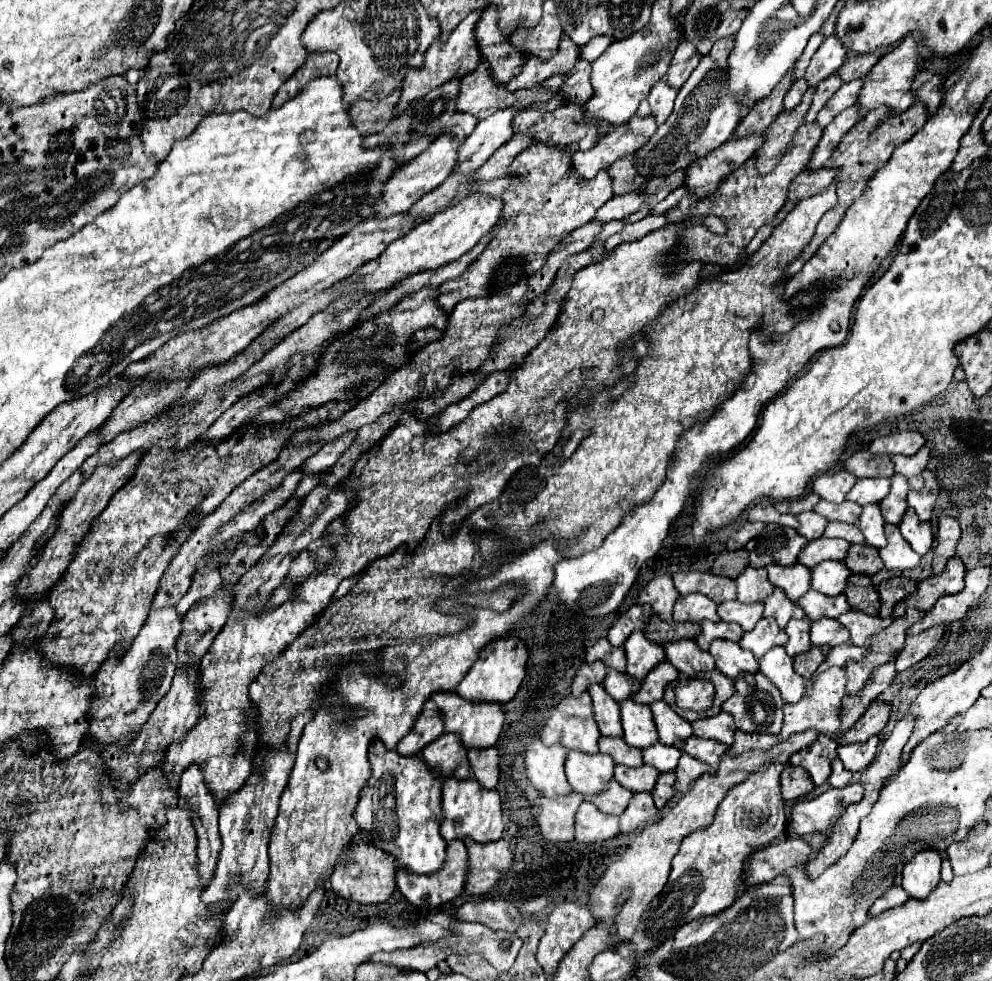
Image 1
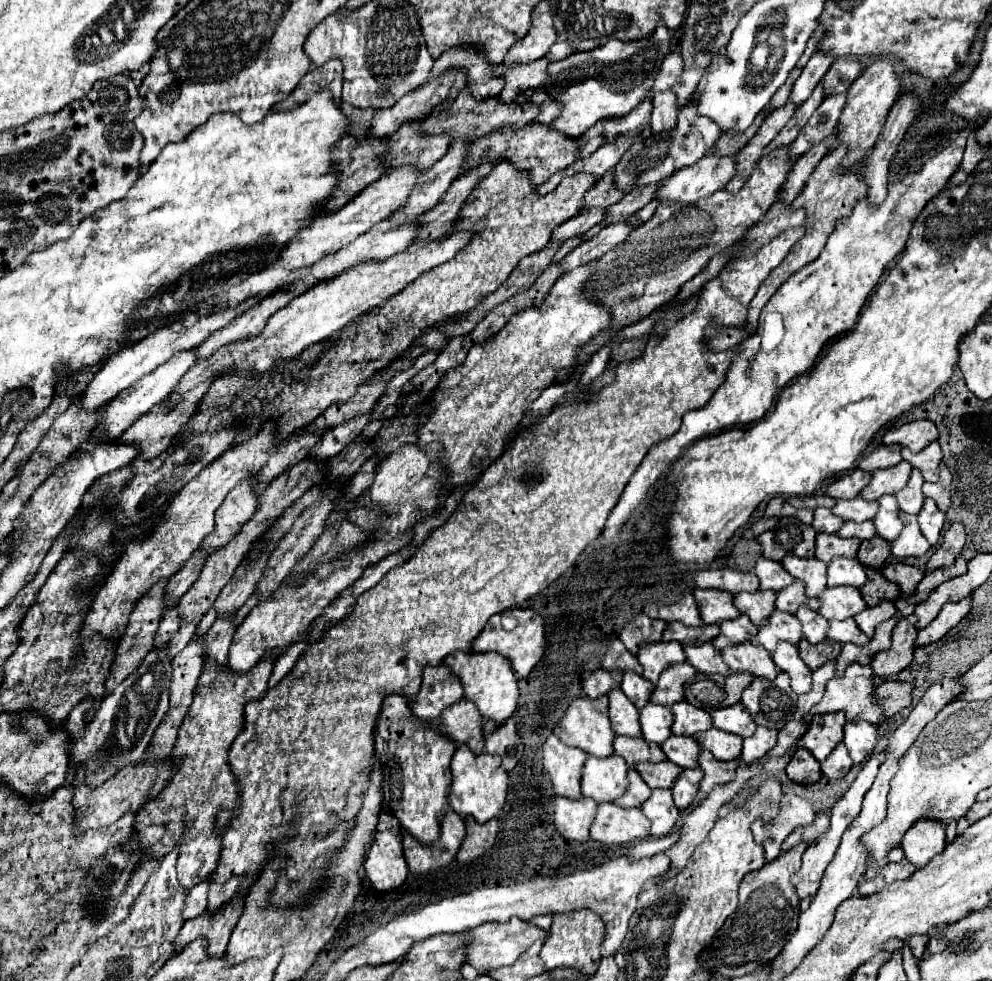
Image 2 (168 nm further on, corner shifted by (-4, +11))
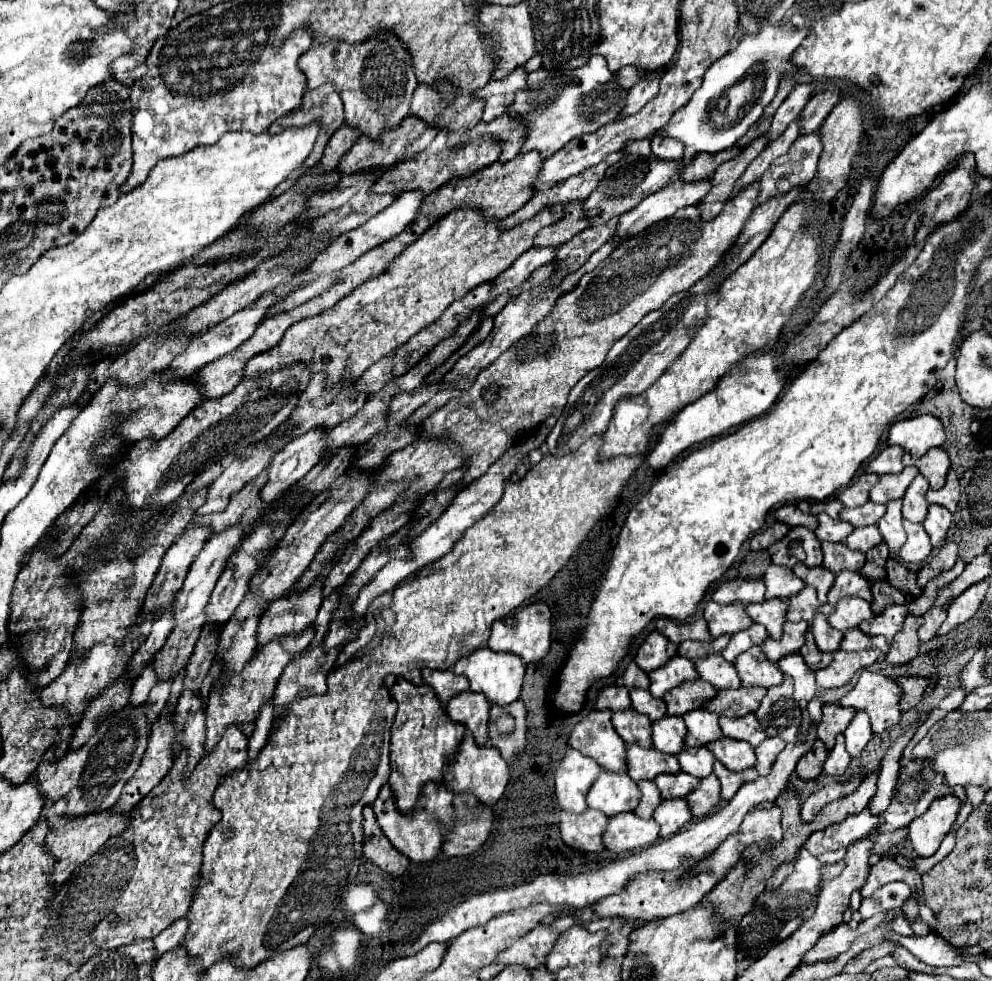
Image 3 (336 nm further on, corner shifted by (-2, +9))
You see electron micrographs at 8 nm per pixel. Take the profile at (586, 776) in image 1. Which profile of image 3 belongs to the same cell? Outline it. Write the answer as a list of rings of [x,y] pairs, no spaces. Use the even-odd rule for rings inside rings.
[[[602,770],[588,792],[588,808],[604,812],[608,818],[622,812],[634,812],[640,802],[638,784],[626,774],[612,774]]]

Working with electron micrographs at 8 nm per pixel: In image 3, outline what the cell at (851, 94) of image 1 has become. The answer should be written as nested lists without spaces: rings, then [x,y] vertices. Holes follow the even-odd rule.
[[[818,132],[798,138],[798,142],[794,142],[794,146],[790,146],[790,150],[782,154],[782,158],[776,158],[762,176],[756,206],[768,202],[778,194],[786,194],[786,190],[806,188],[816,176],[820,152],[822,142]]]

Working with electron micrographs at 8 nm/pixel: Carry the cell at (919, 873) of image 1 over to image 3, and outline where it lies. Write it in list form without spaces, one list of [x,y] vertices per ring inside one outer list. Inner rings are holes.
[[[948,794],[942,798],[936,798],[928,812],[912,820],[908,826],[908,838],[912,840],[914,850],[920,856],[932,856],[938,848],[944,836],[950,832],[956,816],[960,812],[960,798]]]

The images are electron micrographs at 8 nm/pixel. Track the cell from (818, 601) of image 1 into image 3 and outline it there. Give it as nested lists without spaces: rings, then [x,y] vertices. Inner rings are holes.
[[[842,598],[836,604],[836,612],[830,616],[830,624],[836,630],[850,630],[850,628],[858,628],[860,622],[874,618],[874,612],[870,608],[870,602],[862,600],[862,598]]]

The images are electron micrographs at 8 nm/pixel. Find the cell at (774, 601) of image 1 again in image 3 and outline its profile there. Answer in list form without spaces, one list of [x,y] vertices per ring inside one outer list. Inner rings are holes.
[[[806,586],[800,594],[792,596],[788,600],[788,604],[790,604],[790,610],[788,610],[786,618],[790,622],[804,620],[804,622],[810,624],[810,618],[814,618],[814,614],[826,614],[826,616],[830,616],[832,610],[834,610],[830,604],[820,604],[818,602],[812,586]]]

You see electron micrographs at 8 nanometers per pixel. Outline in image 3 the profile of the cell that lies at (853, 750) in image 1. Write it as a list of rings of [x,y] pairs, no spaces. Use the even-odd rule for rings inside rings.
[[[860,710],[854,716],[844,736],[846,736],[846,750],[850,752],[850,756],[858,756],[866,748],[868,740],[872,738],[872,728],[870,728],[870,718],[864,710]]]

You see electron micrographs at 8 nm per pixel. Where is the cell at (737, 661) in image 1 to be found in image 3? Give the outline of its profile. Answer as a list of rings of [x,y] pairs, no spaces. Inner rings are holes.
[[[758,646],[746,650],[738,656],[736,670],[742,678],[742,686],[770,688],[770,686],[778,686],[784,682],[784,674],[780,672],[780,668],[776,664],[768,662],[768,658],[762,654],[762,650]]]

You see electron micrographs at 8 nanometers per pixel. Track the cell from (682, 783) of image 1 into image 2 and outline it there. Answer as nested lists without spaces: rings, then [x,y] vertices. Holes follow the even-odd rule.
[[[702,750],[698,756],[698,766],[704,772],[704,778],[700,780],[700,792],[708,794],[716,784],[726,784],[734,780],[736,760],[732,762],[720,762],[716,760],[708,750]]]

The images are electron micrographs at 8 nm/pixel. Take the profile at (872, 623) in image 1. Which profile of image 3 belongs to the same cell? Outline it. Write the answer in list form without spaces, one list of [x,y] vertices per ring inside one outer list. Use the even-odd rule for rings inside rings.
[[[890,604],[884,614],[876,616],[874,620],[870,622],[862,622],[860,624],[860,630],[868,636],[884,636],[888,642],[892,642],[892,638],[898,634],[898,630],[902,628],[902,622],[906,618],[908,610],[906,606],[896,606],[896,604]]]

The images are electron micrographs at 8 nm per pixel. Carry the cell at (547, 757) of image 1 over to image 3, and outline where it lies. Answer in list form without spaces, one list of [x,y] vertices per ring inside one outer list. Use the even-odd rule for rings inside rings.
[[[568,750],[556,770],[556,798],[560,808],[582,814],[588,808],[586,794],[600,770],[602,768],[592,758],[586,758],[578,750]]]

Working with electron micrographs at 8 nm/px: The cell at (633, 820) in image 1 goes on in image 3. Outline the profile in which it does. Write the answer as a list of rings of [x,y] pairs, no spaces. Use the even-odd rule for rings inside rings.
[[[686,798],[664,800],[654,812],[654,820],[660,824],[660,838],[670,838],[672,834],[676,834],[684,824],[692,820]]]

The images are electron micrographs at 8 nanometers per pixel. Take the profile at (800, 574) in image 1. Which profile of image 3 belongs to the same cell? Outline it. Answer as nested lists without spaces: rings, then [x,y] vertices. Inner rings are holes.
[[[798,564],[792,568],[794,574],[798,578],[802,578],[808,586],[814,586],[818,590],[818,600],[824,604],[826,602],[826,596],[828,596],[828,590],[830,586],[834,584],[834,578],[836,574],[832,574],[830,570],[822,568],[822,566],[816,566],[816,568],[810,568],[806,564]]]

